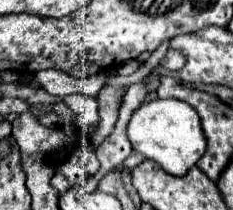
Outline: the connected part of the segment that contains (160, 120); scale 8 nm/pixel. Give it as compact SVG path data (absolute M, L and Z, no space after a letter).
M152 99L140 105L128 125L126 135L134 147L134 151L144 153L146 159L156 161L170 175L184 175L188 167L196 165L200 155L206 151L206 139L200 127L198 113L180 99Z

